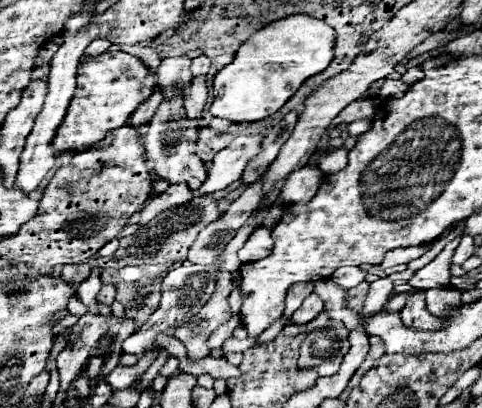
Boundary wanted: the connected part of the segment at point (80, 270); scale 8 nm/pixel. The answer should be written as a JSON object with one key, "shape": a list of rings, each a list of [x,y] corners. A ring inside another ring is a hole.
{"shape":[[[78,263],[78,265],[66,265],[62,271],[62,279],[68,281],[74,289],[90,275],[92,265],[90,263]]]}

